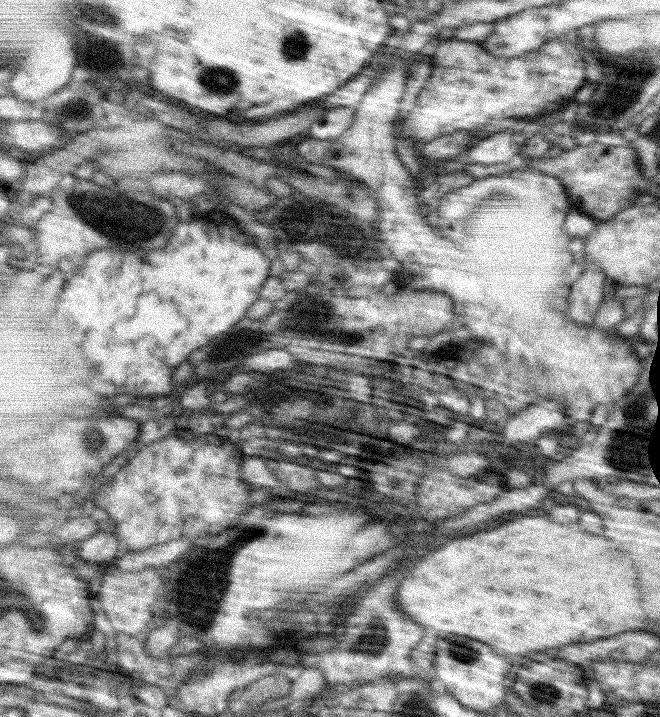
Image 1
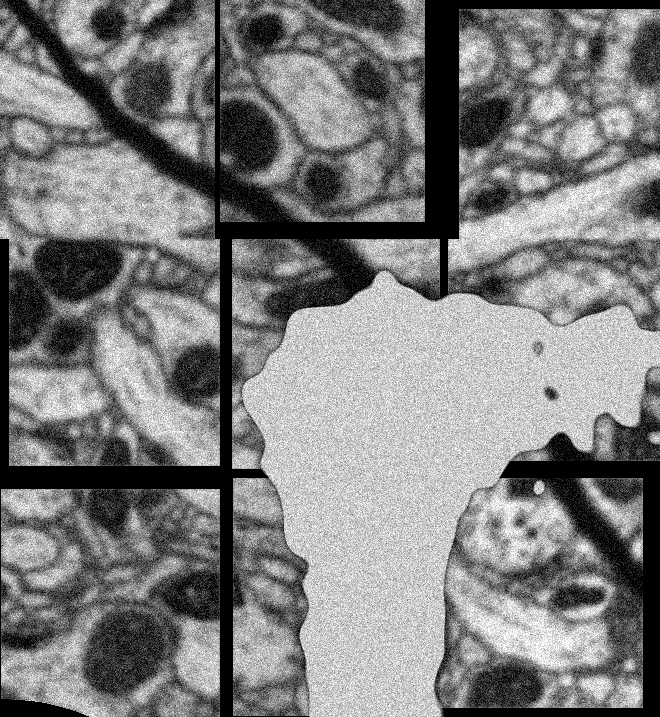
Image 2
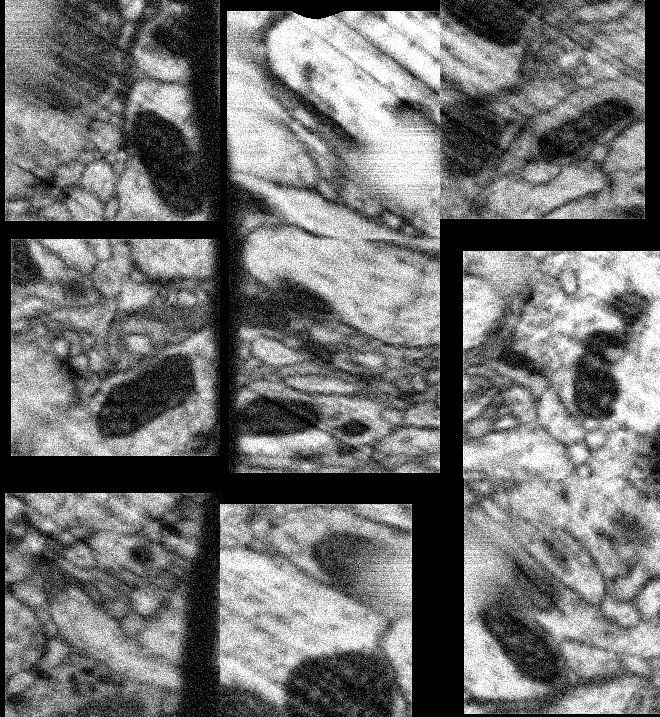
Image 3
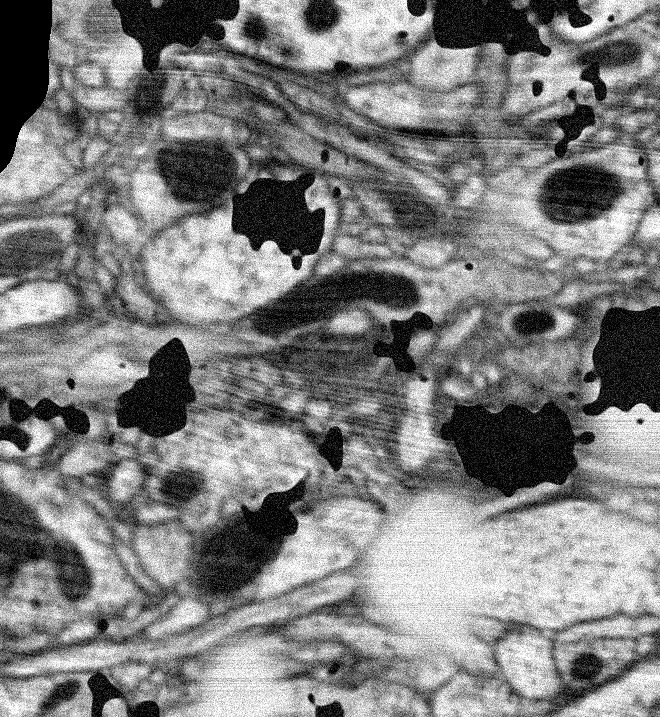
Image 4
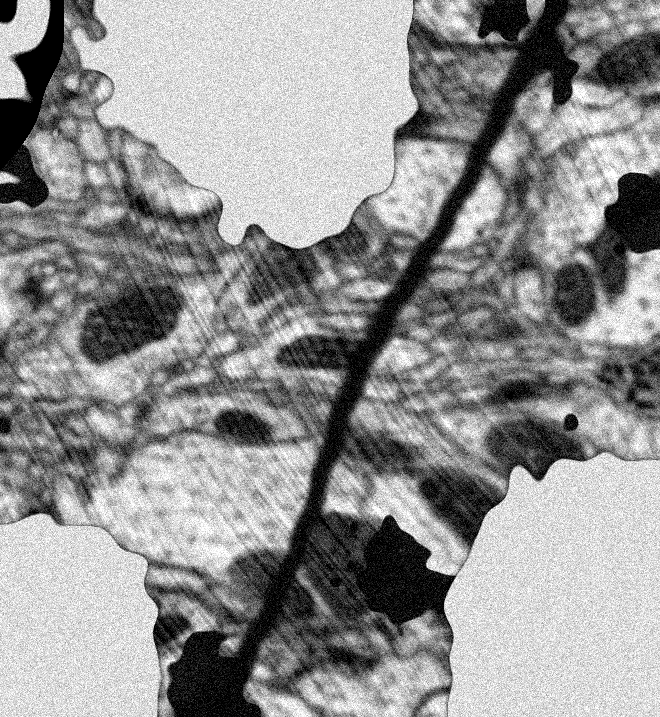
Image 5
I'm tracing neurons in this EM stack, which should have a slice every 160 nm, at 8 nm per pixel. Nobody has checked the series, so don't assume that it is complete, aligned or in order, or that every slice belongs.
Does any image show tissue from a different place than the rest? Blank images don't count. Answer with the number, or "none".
2

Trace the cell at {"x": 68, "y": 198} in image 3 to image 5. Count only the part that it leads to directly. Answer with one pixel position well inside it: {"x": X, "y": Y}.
{"x": 91, "y": 137}

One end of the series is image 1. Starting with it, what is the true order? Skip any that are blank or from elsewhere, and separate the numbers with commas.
1, 4, 5, 3

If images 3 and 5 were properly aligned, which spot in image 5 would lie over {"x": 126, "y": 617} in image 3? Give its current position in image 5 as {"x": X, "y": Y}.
{"x": 101, "y": 499}

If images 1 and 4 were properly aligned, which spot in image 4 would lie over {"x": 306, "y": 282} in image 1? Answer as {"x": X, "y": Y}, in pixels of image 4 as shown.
{"x": 367, "y": 235}

